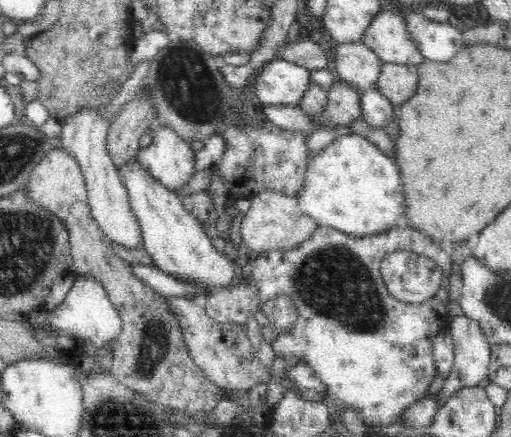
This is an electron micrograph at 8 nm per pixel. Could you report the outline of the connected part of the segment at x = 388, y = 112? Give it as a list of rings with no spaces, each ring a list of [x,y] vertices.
[[[377,89],[361,91],[361,95],[361,120],[377,128],[384,128],[393,121],[397,105],[393,104],[385,95],[382,95]]]

